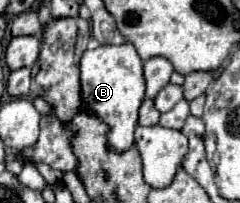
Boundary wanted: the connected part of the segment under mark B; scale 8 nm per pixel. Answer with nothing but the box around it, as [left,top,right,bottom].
[80,42,144,152]

